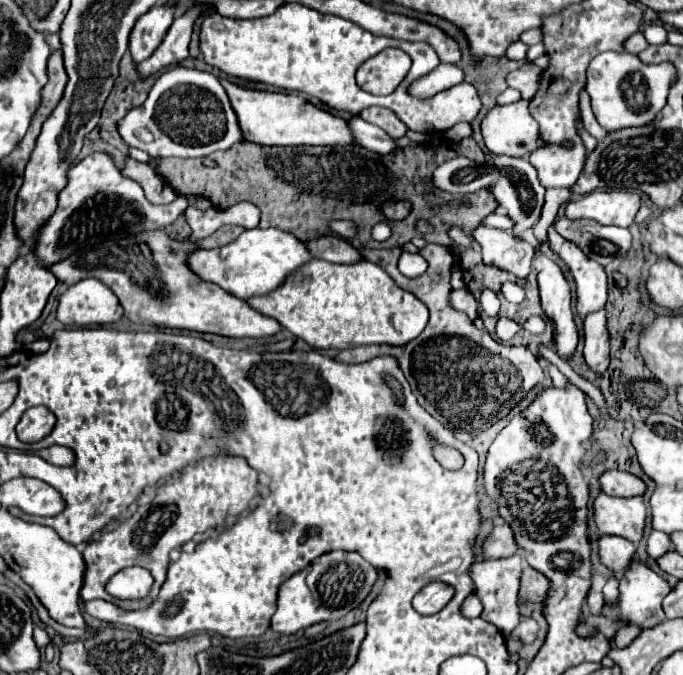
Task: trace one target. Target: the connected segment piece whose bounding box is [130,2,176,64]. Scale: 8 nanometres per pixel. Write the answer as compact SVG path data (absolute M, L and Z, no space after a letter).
M158 2L152 10L138 18L134 30L130 32L130 54L134 64L150 58L150 54L154 54L160 46L174 20L174 10L176 8L166 2Z

